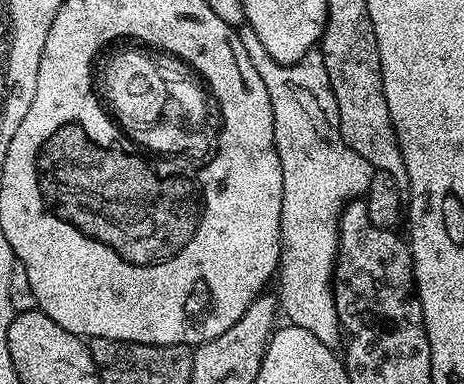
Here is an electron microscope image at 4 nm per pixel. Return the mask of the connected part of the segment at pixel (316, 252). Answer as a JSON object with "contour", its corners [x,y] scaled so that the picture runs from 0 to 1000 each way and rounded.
{"contour":[[[537,73],[517,76],[515,102],[519,115],[528,115],[528,135],[537,135],[537,156],[545,156],[545,177],[554,177],[563,208],[571,208],[571,229],[588,271],[593,393],[610,451],[610,560],[601,576],[608,651],[597,695],[597,786],[603,799],[610,794],[619,815],[616,836],[625,846],[657,854],[657,865],[675,865],[692,896],[722,906],[744,880],[722,799],[718,753],[722,674],[731,659],[731,568],[750,526],[789,508],[804,445],[787,417],[778,417],[778,406],[769,406],[769,396],[761,396],[761,385],[748,380],[748,367],[735,354],[726,271],[709,198],[700,188],[694,138],[662,138],[647,161],[616,172],[571,135],[571,115],[563,115],[554,83]]]}

